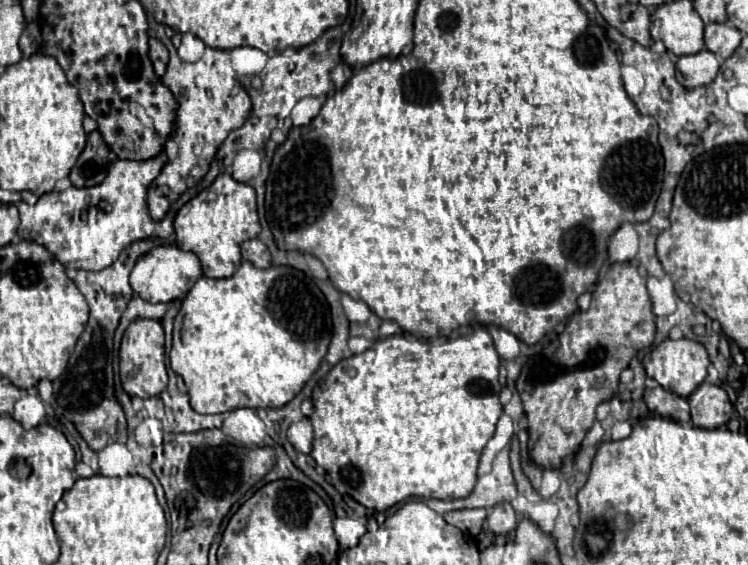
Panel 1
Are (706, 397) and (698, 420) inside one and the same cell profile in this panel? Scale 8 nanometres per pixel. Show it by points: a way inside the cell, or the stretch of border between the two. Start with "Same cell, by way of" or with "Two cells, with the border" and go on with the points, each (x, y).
Same cell, by way of (705, 410)

